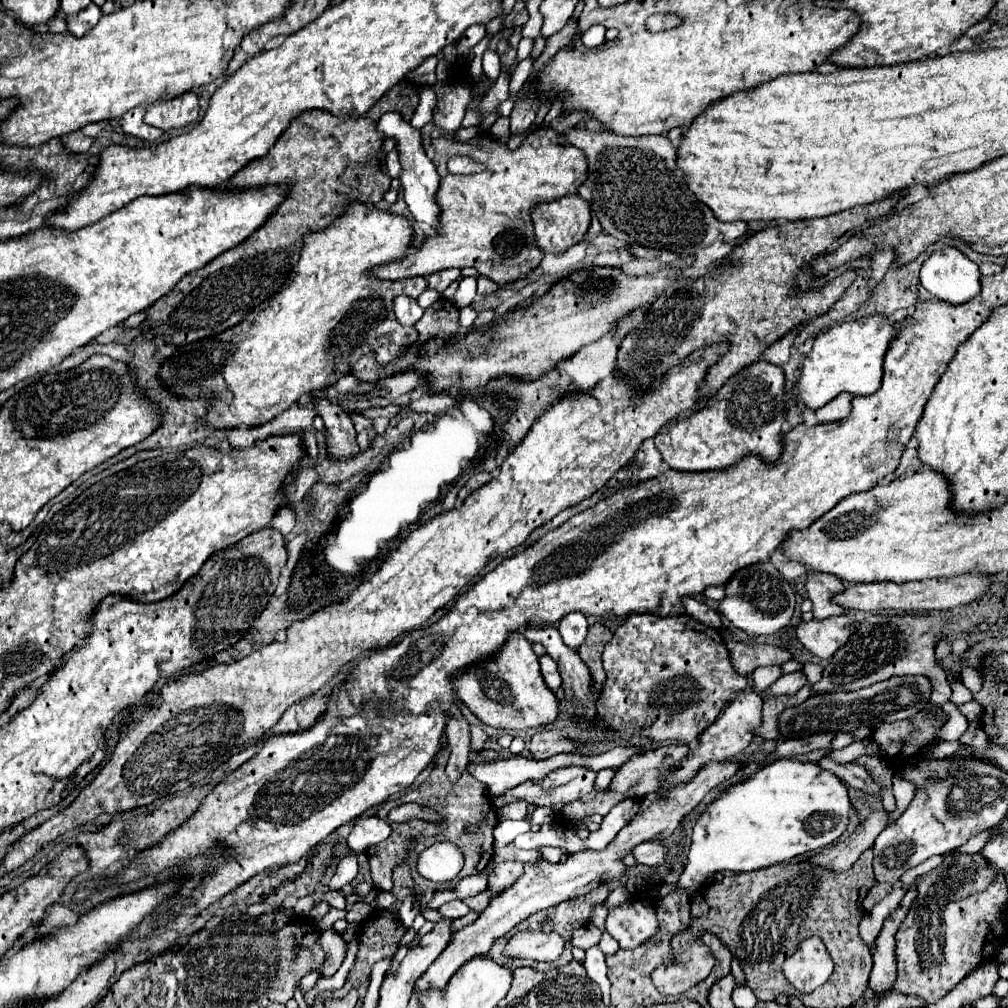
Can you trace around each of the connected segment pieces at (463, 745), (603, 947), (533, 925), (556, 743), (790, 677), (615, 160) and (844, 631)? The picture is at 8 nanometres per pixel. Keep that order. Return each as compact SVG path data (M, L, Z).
M450 717L446 727L450 757L446 765L446 775L450 781L458 781L470 762L470 725L464 717Z
M602 931L602 939L600 939L600 943L598 943L598 949L600 949L604 955L614 955L620 947L616 945L614 937L610 937L606 931Z
M602 885L602 887L586 893L584 897L576 897L572 901L564 901L560 905L554 905L552 909L544 909L544 911L530 915L528 919L519 923L514 931L538 931L540 929L540 931L558 933L565 942L564 953L556 960L556 967L554 967L554 969L559 968L573 959L572 945L570 944L572 933L588 923L590 913L592 913L592 905L604 903L608 893L610 893L608 887Z
M552 729L552 731L538 731L532 741L530 741L530 753L536 759L548 759L558 753L574 753L580 751L574 743L562 739L562 735Z
M796 671L796 673L788 673L788 675L782 675L776 683L772 683L762 695L768 695L768 697L780 697L780 695L794 695L800 687L806 685L806 675L802 671Z
M572 127L566 131L568 141L588 155L588 179L586 187L592 189L592 207L598 213L604 231L628 245L644 245L654 249L668 249L676 253L696 253L714 241L734 241L748 231L748 223L732 221L722 223L714 217L712 209L706 207L688 189L684 173L678 169L678 151L666 137L622 137L610 131L588 131Z
M836 615L822 621L808 621L796 627L798 641L816 657L830 659L840 647L844 647L850 635L856 631L856 617L850 615L850 633L848 633L848 615Z

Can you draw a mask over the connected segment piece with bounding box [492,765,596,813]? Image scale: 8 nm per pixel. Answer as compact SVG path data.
M578 765L560 767L550 771L540 781L526 781L524 785L518 785L516 789L502 793L492 801L492 809L496 813L500 811L500 807L522 799L526 803L548 805L554 811L560 811L562 805L574 799L584 799L592 791L594 779L596 773L586 767L578 767Z

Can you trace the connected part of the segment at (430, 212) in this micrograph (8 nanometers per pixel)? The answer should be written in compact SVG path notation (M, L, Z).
M384 113L378 121L378 129L386 137L396 139L396 149L400 153L400 163L402 163L400 183L402 183L402 189L404 189L404 201L408 205L408 211L412 213L412 217L416 221L430 225L434 231L440 229L440 223L438 223L440 205L436 201L436 193L438 193L438 187L440 187L440 175L436 173L434 163L424 153L424 147L422 147L422 141L420 141L420 129L412 129L410 123L400 119L400 113Z

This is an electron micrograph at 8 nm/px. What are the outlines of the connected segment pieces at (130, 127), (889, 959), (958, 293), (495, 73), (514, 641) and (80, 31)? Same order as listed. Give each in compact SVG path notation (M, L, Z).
M136 107L136 109L130 109L128 113L124 113L124 117L120 119L120 125L126 135L134 135L148 143L152 143L154 139L158 139L162 135L160 129L154 129L144 123L144 107Z
M908 889L906 895L902 897L898 909L884 919L884 927L882 927L880 935L876 937L874 945L870 947L872 961L874 961L874 967L870 971L870 989L878 995L892 989L892 985L896 981L894 935L896 935L900 923L904 921L904 917L906 917L914 899L916 899L916 889Z
M946 247L930 255L920 271L920 285L950 305L962 305L980 293L980 271L966 255Z
M487 49L482 58L483 73L492 82L495 82L501 71L500 57L496 51Z
M520 633L508 637L504 653L500 653L496 661L488 661L488 665L476 665L476 669L468 669L464 677L456 677L456 695L482 723L496 729L520 731L530 727L542 727L554 723L560 713L556 695L542 679L538 657L532 651L532 643Z
M90 3L86 9L82 9L80 13L76 15L68 15L66 17L66 27L68 27L68 33L74 35L74 37L82 37L86 31L90 31L98 19L100 19L100 7L96 7L94 3Z

